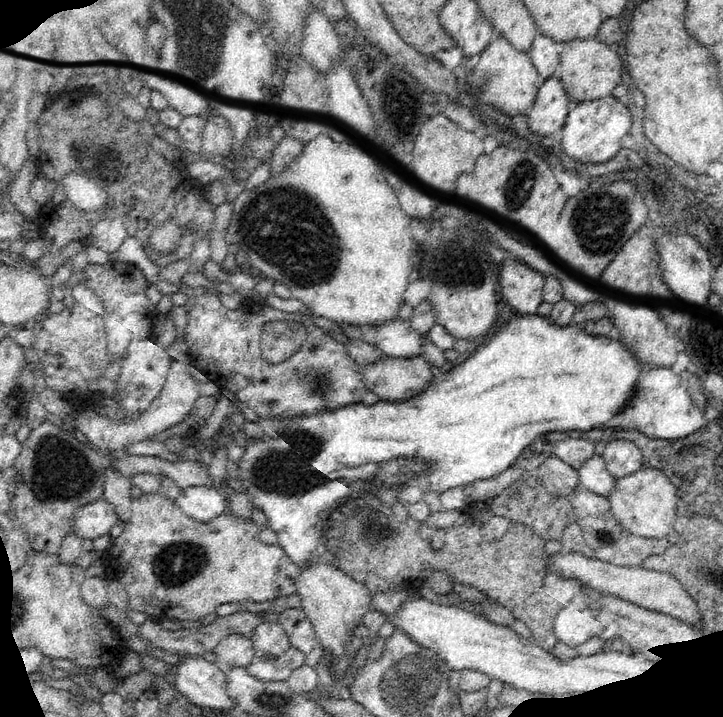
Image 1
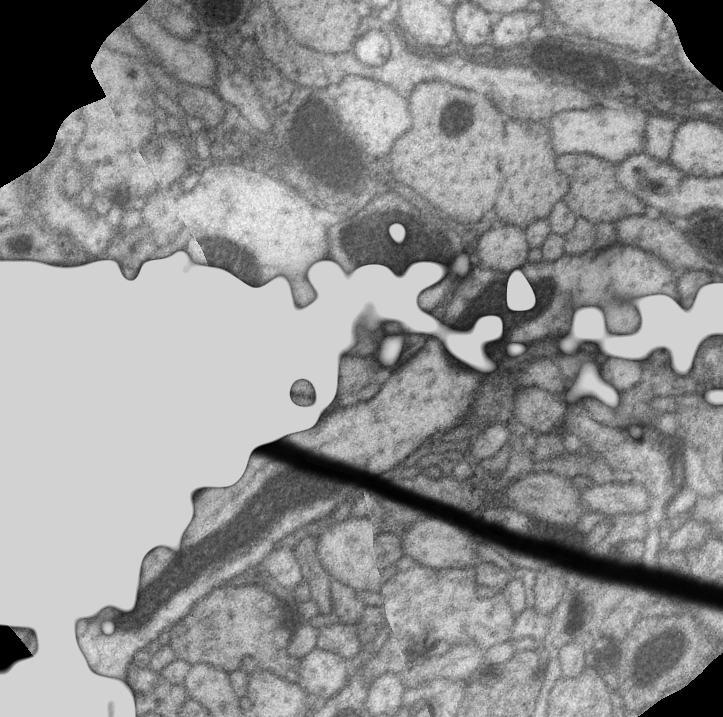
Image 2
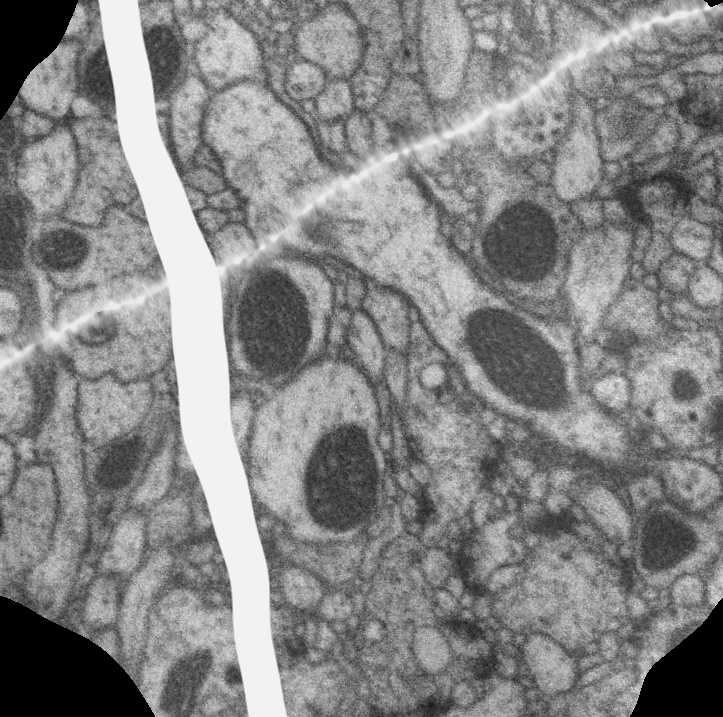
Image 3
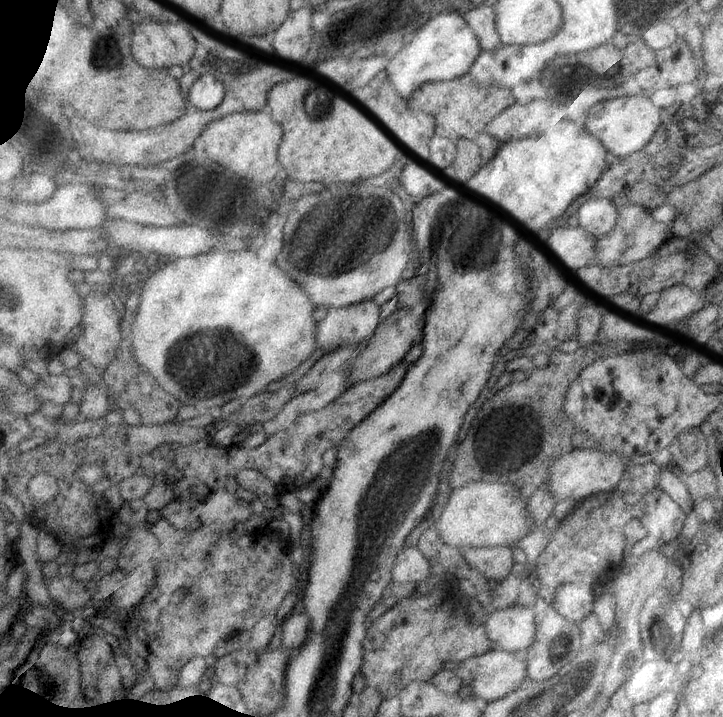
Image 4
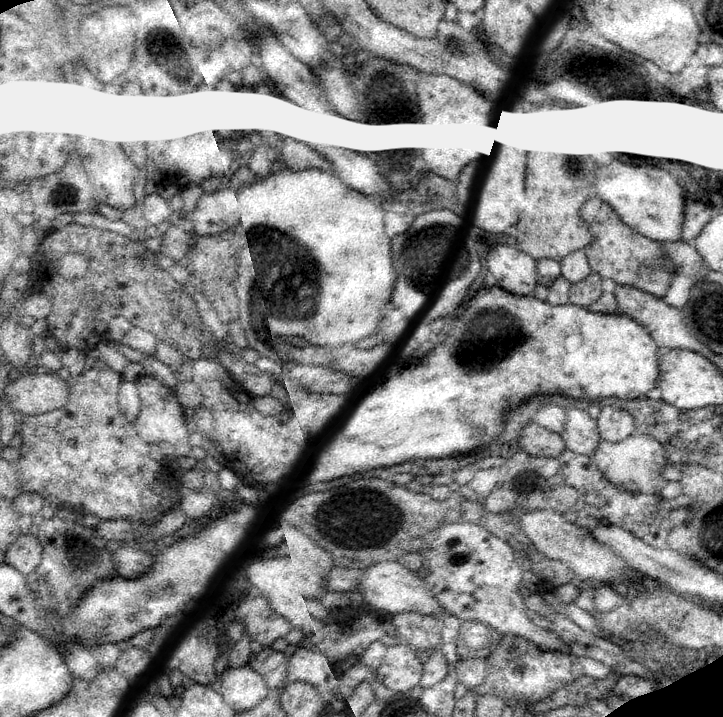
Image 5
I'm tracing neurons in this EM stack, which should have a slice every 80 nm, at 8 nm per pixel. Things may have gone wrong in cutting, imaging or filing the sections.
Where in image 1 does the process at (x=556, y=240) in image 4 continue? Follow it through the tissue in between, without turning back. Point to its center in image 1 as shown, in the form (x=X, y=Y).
(x=595, y=476)

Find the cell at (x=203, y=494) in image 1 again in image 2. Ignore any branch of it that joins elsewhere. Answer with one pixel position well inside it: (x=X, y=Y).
(x=282, y=563)

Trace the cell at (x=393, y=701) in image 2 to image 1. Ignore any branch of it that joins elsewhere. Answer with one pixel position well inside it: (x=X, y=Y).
(x=279, y=668)

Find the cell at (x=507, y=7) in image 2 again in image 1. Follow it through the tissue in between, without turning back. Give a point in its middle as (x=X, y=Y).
(x=588, y=69)

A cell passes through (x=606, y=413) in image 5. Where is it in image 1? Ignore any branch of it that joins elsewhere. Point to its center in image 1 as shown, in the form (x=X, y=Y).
(x=623, y=457)

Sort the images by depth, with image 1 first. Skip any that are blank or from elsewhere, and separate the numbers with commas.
1, 3, 5, 4, 2

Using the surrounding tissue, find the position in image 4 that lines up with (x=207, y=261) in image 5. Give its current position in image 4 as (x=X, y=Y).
(x=127, y=385)

